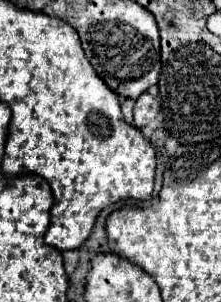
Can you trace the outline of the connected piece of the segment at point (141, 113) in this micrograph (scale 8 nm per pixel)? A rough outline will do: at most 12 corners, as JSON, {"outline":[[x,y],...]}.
{"outline":[[149,93],[135,101],[133,125],[139,129],[157,117],[159,101]]}

